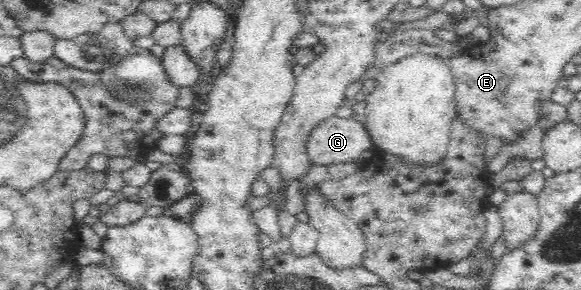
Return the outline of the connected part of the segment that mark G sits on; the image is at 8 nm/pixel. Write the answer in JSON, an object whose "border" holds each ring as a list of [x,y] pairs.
{"border":[[[332,116],[314,128],[306,144],[307,156],[317,167],[352,163],[374,149],[362,119]]]}

